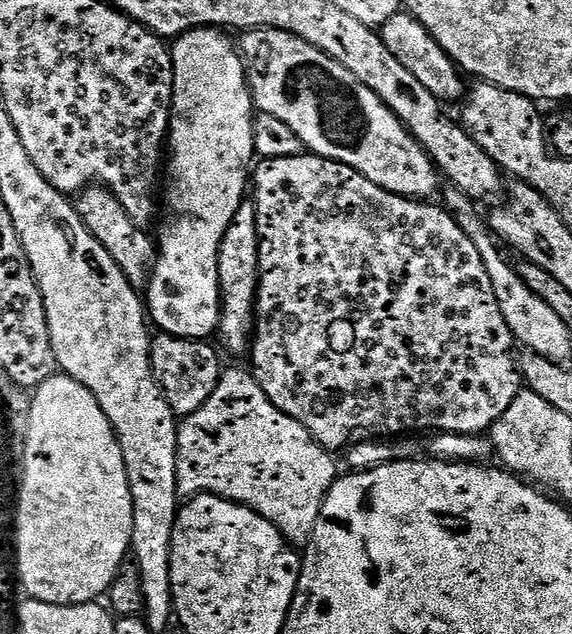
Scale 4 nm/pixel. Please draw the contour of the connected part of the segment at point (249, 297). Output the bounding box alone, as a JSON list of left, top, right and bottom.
[219,198,261,356]

